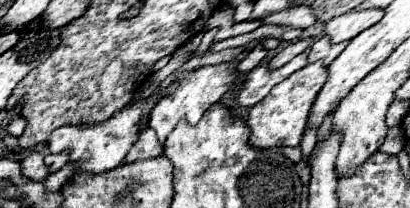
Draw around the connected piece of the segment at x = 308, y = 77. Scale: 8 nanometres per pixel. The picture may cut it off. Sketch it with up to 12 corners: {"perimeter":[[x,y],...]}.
{"perimeter":[[297,70],[247,114],[253,148],[299,146],[327,80]]}

